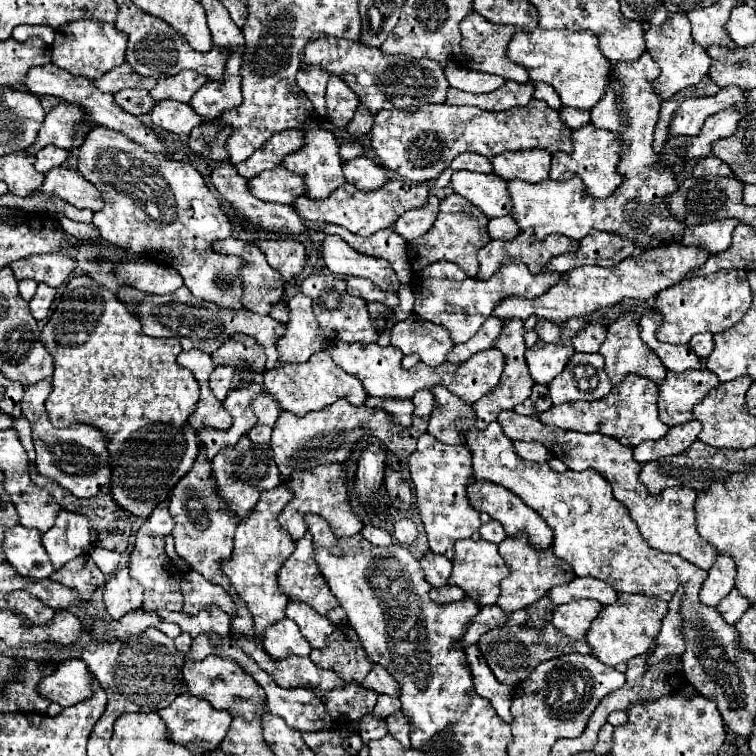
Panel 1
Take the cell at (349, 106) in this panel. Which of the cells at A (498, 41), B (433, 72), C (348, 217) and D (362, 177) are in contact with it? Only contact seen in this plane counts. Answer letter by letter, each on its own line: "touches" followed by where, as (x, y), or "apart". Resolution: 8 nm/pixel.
A: apart
B: touches (347, 85)
C: apart
D: apart

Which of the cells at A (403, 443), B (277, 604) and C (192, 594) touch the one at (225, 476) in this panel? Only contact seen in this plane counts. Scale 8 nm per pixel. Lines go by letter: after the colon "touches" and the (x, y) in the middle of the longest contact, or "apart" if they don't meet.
A: touches (275, 462)
B: touches (258, 500)
C: apart

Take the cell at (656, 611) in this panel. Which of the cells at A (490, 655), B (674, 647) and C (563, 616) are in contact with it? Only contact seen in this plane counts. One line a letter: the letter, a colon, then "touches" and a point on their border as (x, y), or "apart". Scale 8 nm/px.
A: touches (589, 646)
B: touches (661, 621)
C: touches (592, 622)

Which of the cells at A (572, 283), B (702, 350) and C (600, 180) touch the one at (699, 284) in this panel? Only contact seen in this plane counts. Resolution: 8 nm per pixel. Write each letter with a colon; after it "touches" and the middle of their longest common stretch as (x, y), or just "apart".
A: touches (672, 285)
B: touches (701, 333)
C: apart

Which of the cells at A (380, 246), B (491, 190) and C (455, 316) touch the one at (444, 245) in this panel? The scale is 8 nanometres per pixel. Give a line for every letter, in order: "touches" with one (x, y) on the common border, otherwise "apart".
A: touches (408, 258)
B: touches (472, 204)
C: touches (452, 263)

